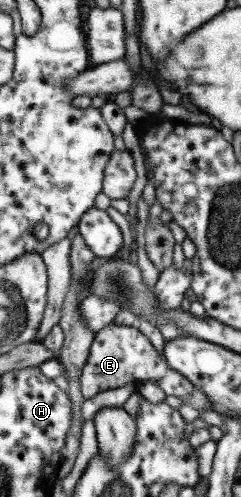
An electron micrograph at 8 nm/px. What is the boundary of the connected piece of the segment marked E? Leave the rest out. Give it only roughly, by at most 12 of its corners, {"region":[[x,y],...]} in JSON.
{"region":[[133,326],[94,333],[83,399],[156,381],[198,412],[212,404]]}

